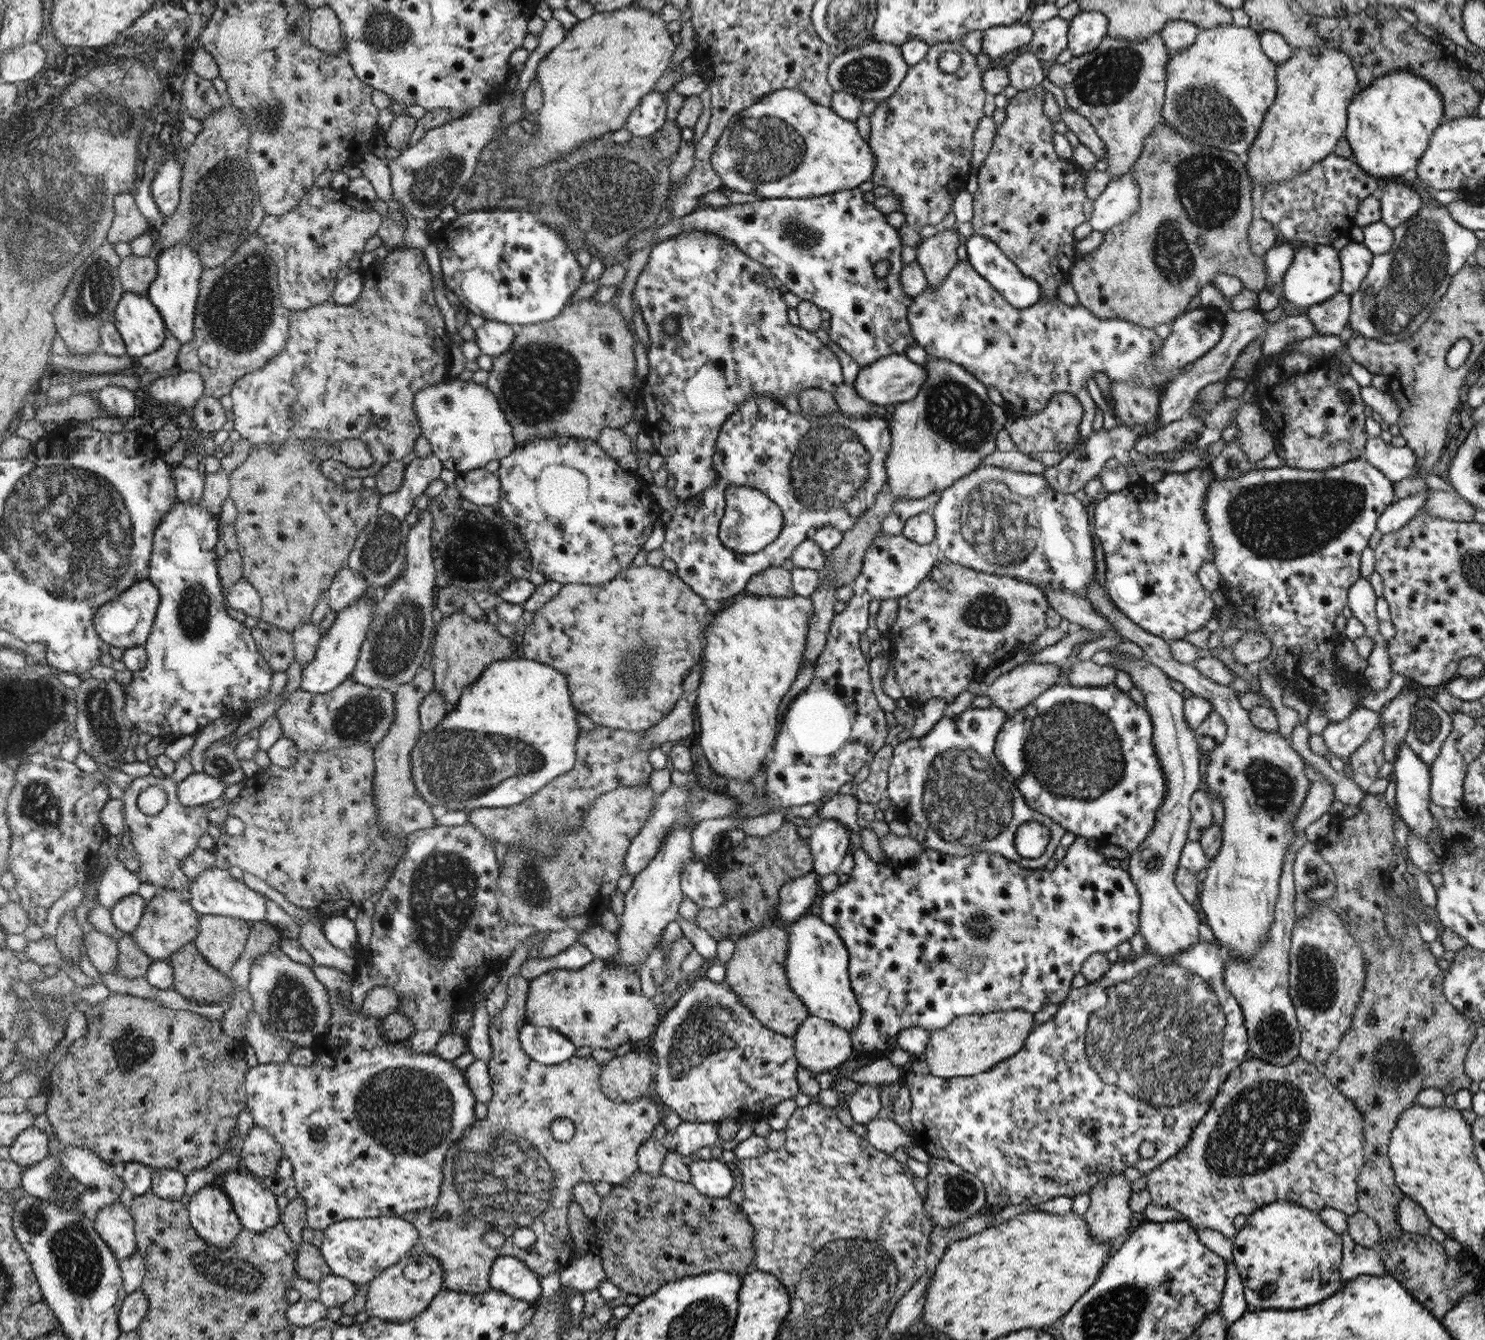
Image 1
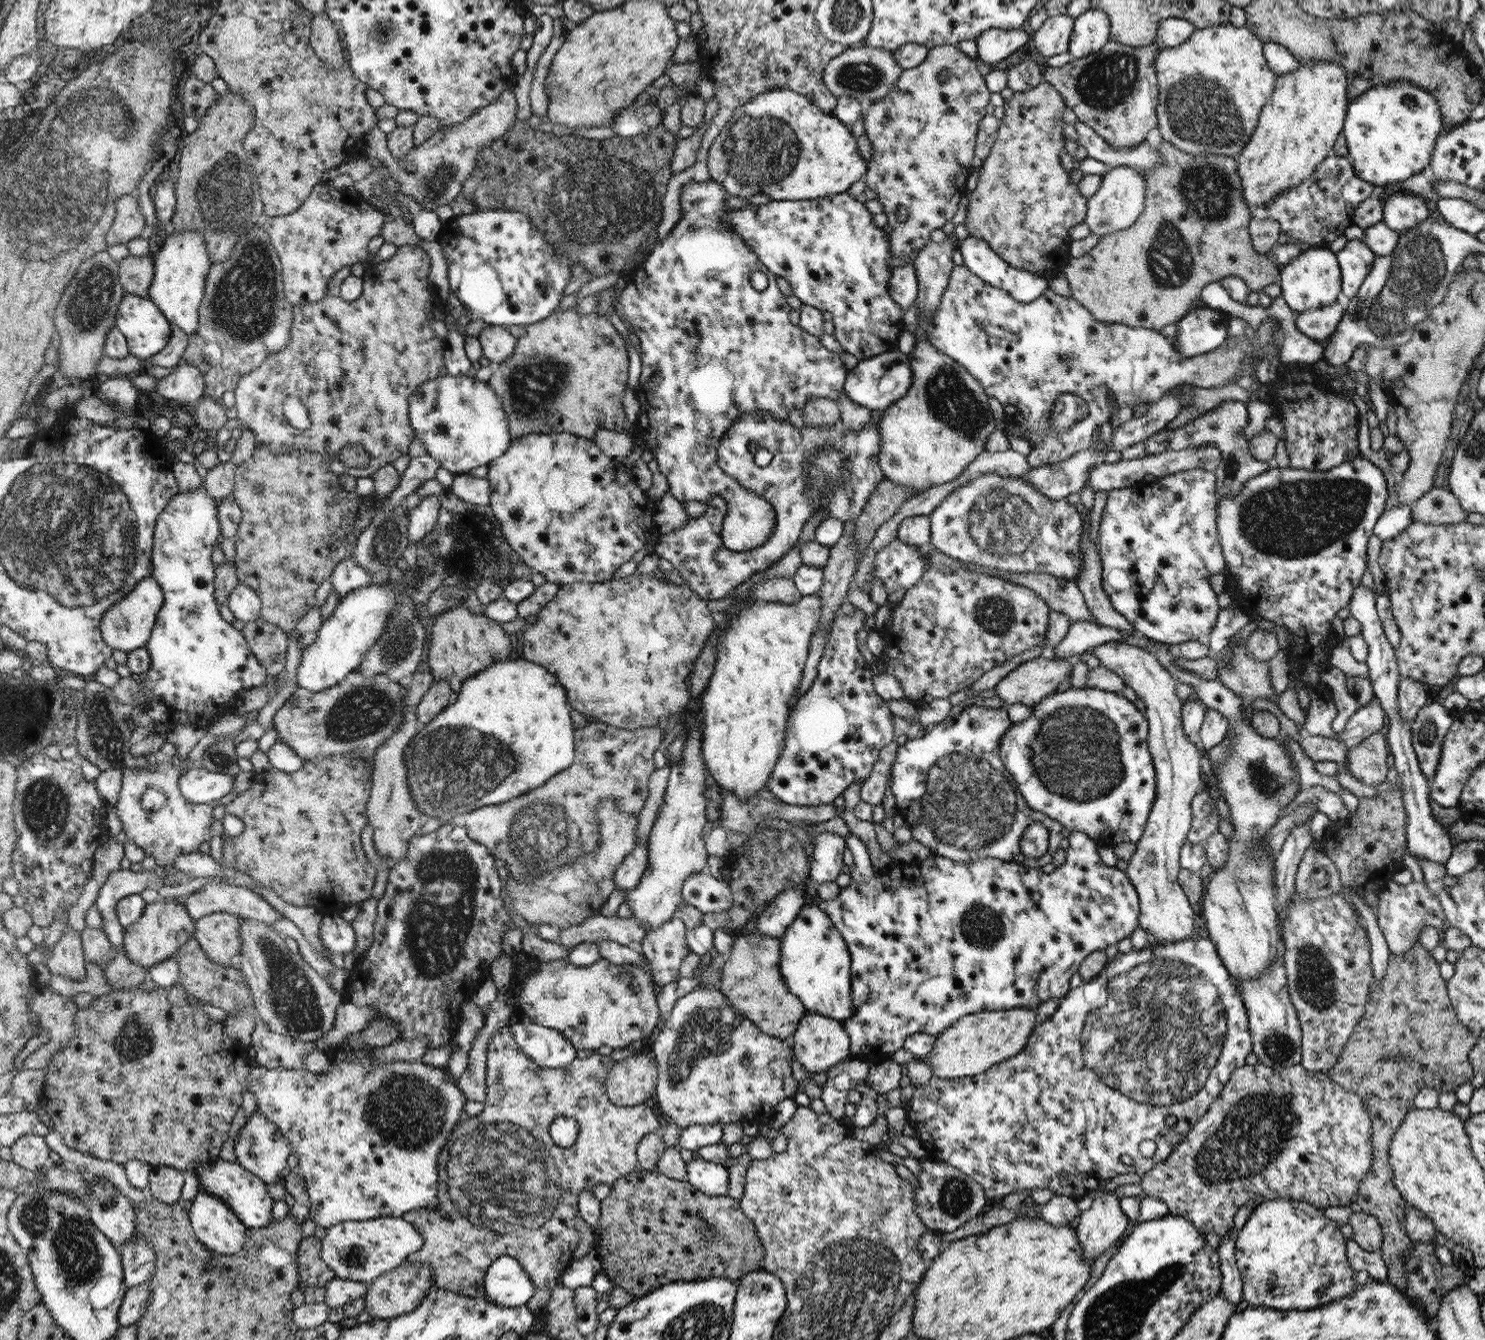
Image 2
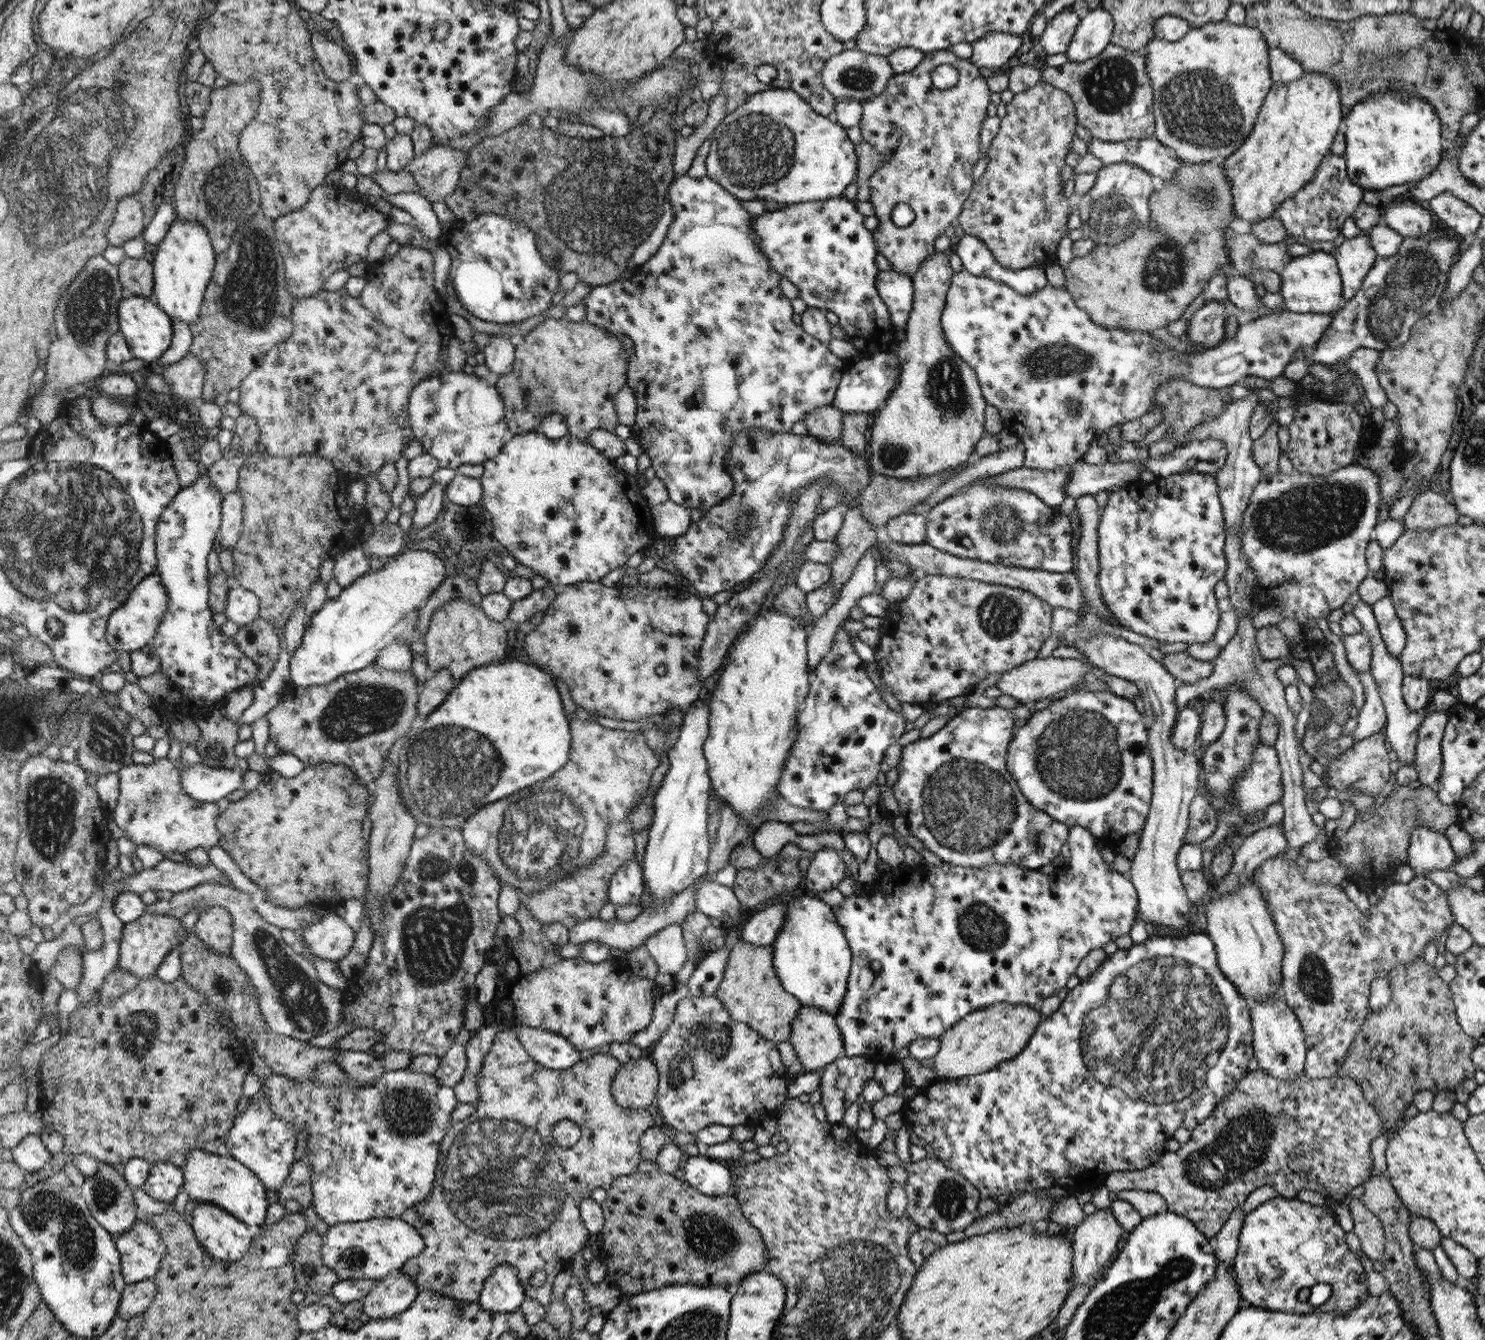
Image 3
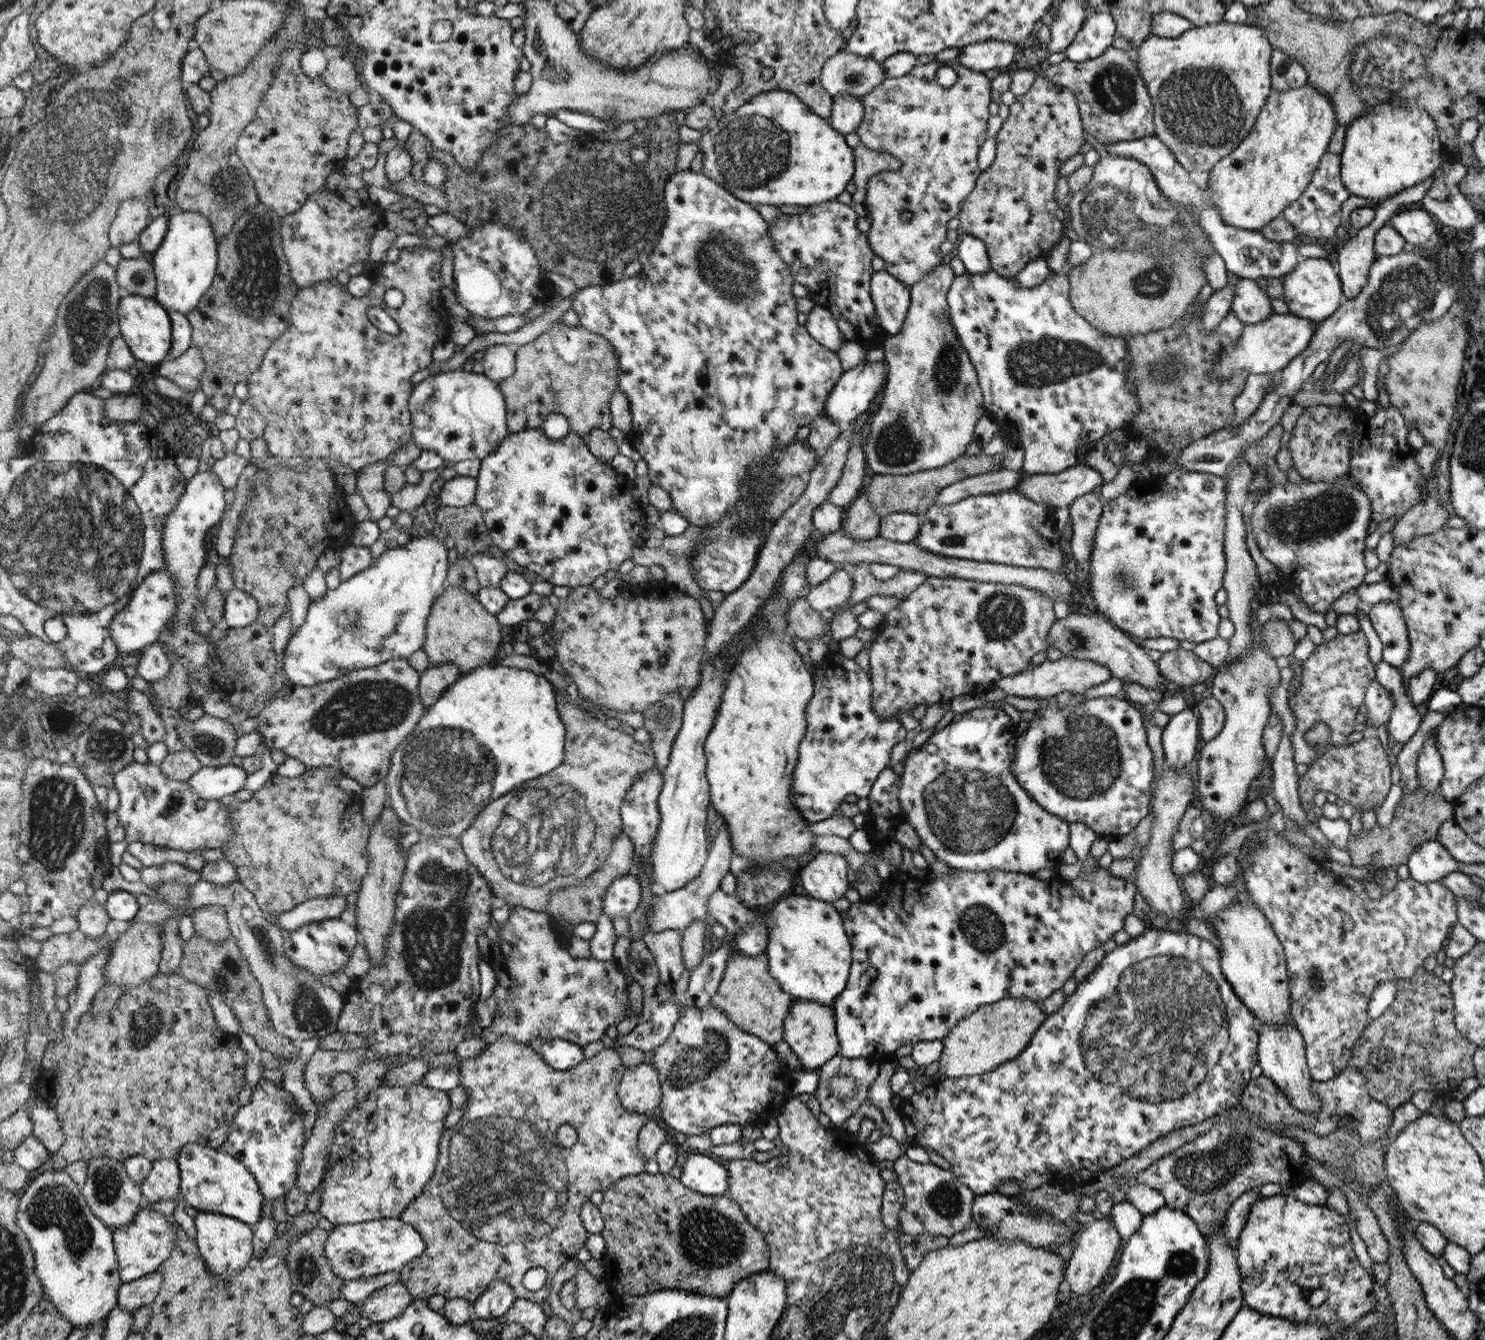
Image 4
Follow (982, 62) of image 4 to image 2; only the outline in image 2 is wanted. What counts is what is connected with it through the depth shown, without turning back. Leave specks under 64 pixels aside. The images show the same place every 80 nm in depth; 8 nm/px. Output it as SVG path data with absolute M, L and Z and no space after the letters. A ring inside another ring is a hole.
M1027 27L1014 30L992 28L975 39L978 46L977 59L984 64L997 66L1018 49L1023 49L1030 35Z

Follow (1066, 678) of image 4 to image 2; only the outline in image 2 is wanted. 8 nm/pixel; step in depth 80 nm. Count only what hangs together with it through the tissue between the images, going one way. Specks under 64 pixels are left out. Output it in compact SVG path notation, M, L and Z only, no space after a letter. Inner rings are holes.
M1040 656L1019 664L994 687L1008 704L1038 704L1071 674L1074 660L1045 659Z

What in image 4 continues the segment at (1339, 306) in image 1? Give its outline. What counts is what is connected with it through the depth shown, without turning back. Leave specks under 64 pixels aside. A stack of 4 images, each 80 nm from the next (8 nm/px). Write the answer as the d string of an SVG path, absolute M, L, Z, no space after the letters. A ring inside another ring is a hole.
M990 271L984 275L966 272L960 276L955 276L951 290L947 295L947 302L951 308L953 329L959 336L963 347L969 352L972 364L978 370L979 385L984 393L984 408L994 418L994 422L1000 430L1007 435L1011 444L1017 445L1024 451L1022 470L1030 474L1066 471L1067 468L1074 466L1080 460L1080 456L1089 454L1086 450L1088 442L1092 444L1092 442L1100 440L1106 432L1122 428L1123 424L1129 422L1141 409L1135 397L1135 386L1125 377L1126 371L1124 370L1128 370L1127 338L1110 336L1100 332L1098 328L1094 328L1075 311L1074 305L1071 304L1070 293L1071 284L1068 277L1063 275L1048 275L1042 281L1042 284L1026 288L1018 284L1014 278L1003 277L998 275L997 272ZM1292 313L1288 315L1273 314L1262 322L1247 324L1244 327L1242 336L1234 348L1223 352L1215 366L1209 370L1209 375L1217 381L1229 379L1236 371L1244 369L1249 374L1268 374L1282 370L1297 354L1300 354L1312 338L1312 323L1314 320L1300 318Z

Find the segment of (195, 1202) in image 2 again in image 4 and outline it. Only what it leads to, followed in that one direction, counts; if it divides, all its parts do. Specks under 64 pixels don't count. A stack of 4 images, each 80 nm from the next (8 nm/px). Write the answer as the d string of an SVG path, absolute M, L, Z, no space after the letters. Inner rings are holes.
M202 1211L196 1213L194 1222L197 1228L199 1252L202 1254L204 1262L206 1262L207 1270L218 1280L233 1278L254 1258L252 1250L253 1232L249 1224L236 1217Z

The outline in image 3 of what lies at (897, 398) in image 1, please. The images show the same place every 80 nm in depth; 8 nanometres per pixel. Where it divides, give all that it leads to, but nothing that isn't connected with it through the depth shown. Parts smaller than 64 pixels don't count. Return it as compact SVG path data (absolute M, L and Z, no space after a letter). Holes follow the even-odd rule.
M891 352L874 354L849 364L836 392L832 405L843 412L866 412L875 415L899 386L902 379L902 360Z

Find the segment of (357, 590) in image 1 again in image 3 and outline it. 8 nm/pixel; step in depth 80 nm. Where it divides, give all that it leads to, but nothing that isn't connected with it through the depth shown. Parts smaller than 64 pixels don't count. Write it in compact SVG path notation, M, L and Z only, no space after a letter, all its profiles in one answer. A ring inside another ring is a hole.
M362 543L356 545L348 551L339 553L334 560L334 580L342 588L354 584L358 578L370 571L367 554L363 551Z

